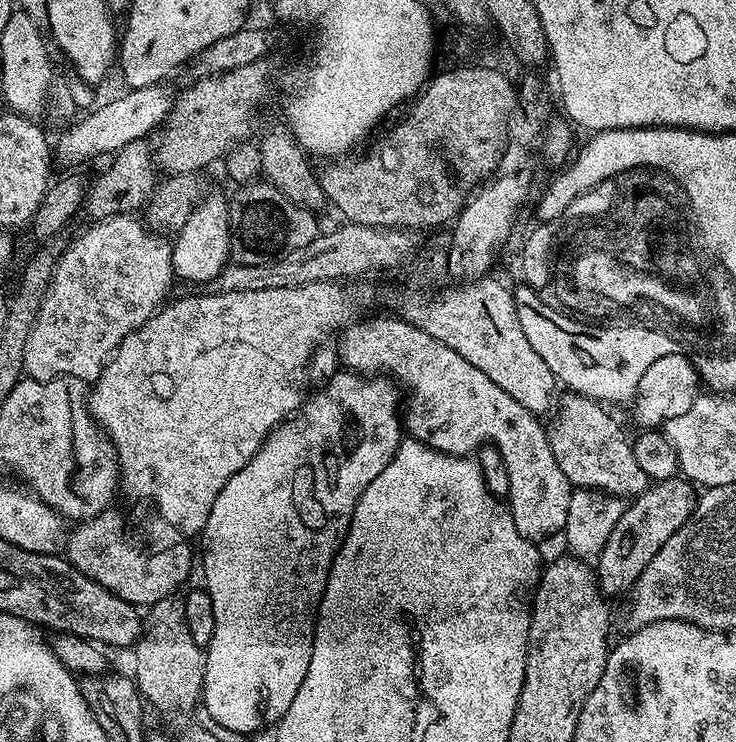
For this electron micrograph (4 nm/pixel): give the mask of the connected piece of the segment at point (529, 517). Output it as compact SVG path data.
M395 314L372 316L369 320L357 319L347 325L338 337L338 360L345 369L361 374L383 374L391 378L406 393L406 407L402 412L402 428L413 440L420 440L439 452L451 456L468 456L484 445L491 445L502 454L506 462L506 474L510 474L510 494L506 497L508 511L518 526L518 534L533 542L541 542L547 536L563 533L566 526L566 510L570 510L570 498L574 486L562 474L558 461L554 459L554 450L550 450L545 425L540 425L541 417L526 410L522 402L510 398L502 386L490 382L478 366L473 366L462 358L462 354L450 350L446 342L430 338L426 330L418 330L410 322Z

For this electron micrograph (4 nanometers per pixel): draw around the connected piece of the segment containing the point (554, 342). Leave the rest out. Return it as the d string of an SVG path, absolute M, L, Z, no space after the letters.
M517 299L516 308L521 311L518 322L522 322L522 330L526 333L530 346L534 346L542 362L550 366L557 381L565 389L580 392L583 396L589 396L592 400L601 401L608 406L620 404L623 400L631 401L640 387L640 381L650 362L654 362L658 356L668 356L668 348L674 347L664 341L664 336L655 336L652 332L596 332L596 328L592 328L594 332L588 334L558 334L556 328L548 328L548 322L542 322L542 326L526 326L531 323L531 314L534 310L530 313L525 311L525 299Z

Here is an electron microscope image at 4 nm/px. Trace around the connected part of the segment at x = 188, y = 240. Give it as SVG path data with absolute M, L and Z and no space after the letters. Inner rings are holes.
M209 191L200 205L186 218L186 226L175 233L171 241L172 270L177 277L189 280L192 284L204 284L215 280L216 276L230 263L230 214L227 195Z

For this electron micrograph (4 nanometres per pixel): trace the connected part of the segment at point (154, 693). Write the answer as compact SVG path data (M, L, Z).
M176 594L167 596L162 598L162 602L151 605L147 612L142 638L134 645L134 653L136 652L134 681L140 695L164 716L180 716L183 712L192 712L198 708L202 700L206 652L196 645L194 637L190 634L183 599Z

